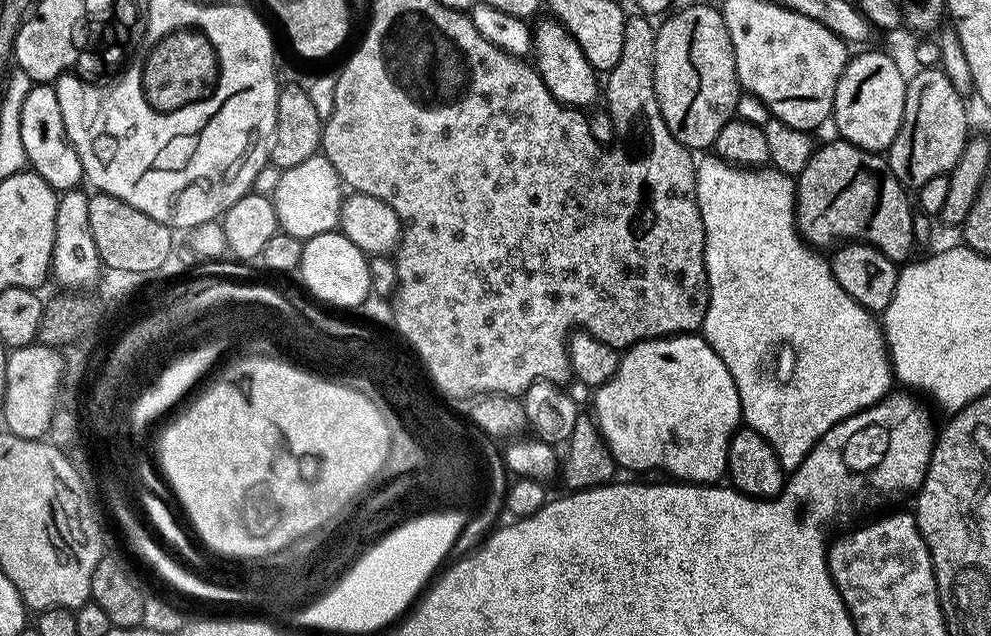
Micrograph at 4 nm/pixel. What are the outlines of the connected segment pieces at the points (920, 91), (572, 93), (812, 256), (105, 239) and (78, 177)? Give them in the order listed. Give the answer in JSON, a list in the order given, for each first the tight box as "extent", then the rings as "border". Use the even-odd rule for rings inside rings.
[{"extent":[886,66,970,190],"border":[[[940,66],[921,67],[913,76],[907,77],[906,102],[904,103],[904,117],[900,123],[900,135],[896,137],[896,143],[887,148],[886,159],[889,169],[899,169],[900,148],[904,148],[908,144],[908,169],[902,172],[902,176],[909,185],[913,184],[913,189],[919,190],[926,182],[930,182],[930,178],[948,176],[962,158],[963,150],[970,141],[968,112],[964,109],[964,102],[966,102],[965,97],[954,88],[953,83],[950,82]]]},{"extent":[532,18,602,110],"border":[[[547,18],[540,25],[535,25],[532,34],[532,47],[534,49],[534,67],[540,73],[546,90],[559,104],[566,104],[569,108],[588,110],[591,105],[602,96],[602,84],[598,79],[596,69],[590,66],[586,54],[582,54],[582,46],[574,42],[574,38],[554,18]]]},{"extent":[696,154,893,470],"border":[[[709,154],[704,161],[701,159],[696,165],[696,201],[704,223],[704,265],[708,271],[708,309],[702,335],[708,345],[716,351],[718,358],[722,358],[722,362],[726,362],[726,366],[734,378],[736,389],[740,395],[743,423],[749,429],[756,431],[773,448],[783,469],[794,470],[808,457],[808,452],[824,437],[826,430],[830,430],[846,417],[861,412],[863,408],[877,404],[893,391],[893,367],[889,359],[889,349],[885,343],[881,321],[868,309],[863,308],[861,304],[854,302],[854,298],[850,298],[850,294],[846,294],[846,290],[842,290],[842,286],[838,286],[832,273],[831,263],[825,257],[823,260],[820,257],[823,255],[819,251],[813,250],[804,243],[796,228],[796,181],[793,177],[777,172],[771,166],[737,168],[736,165],[726,163],[719,156]],[[779,344],[785,344],[792,351],[793,358],[796,359],[792,364],[792,377],[785,384],[780,381],[780,368],[774,361],[768,360],[764,364],[764,355],[771,348],[778,347]]]},{"extent":[88,192,174,274],"border":[[[105,192],[89,195],[88,201],[90,234],[94,234],[94,246],[100,255],[101,265],[145,274],[159,273],[162,262],[174,250],[173,229],[167,228],[162,222],[154,222],[150,214],[142,214],[142,210],[136,210],[134,206]]]},{"extent":[22,83,84,193],"border":[[[33,83],[30,94],[26,94],[26,102],[22,102],[22,147],[26,150],[27,167],[38,173],[57,193],[81,187],[84,180],[82,162],[66,134],[62,106],[58,106],[58,94],[52,84]]]}]

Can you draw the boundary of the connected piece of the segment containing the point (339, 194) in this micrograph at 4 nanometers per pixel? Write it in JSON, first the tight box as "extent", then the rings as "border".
{"extent":[270,154,345,241],"border":[[[322,154],[306,158],[292,169],[283,170],[277,188],[270,195],[272,205],[276,208],[279,231],[303,241],[333,231],[339,225],[340,207],[344,205],[345,195],[340,176]]]}

